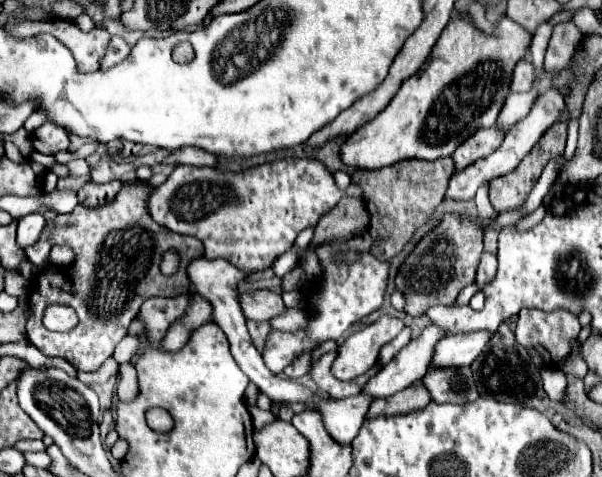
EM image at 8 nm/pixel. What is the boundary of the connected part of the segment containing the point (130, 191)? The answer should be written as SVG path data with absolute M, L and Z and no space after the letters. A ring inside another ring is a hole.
M125 181L111 203L105 203L103 207L77 205L71 213L57 215L53 221L47 221L37 243L25 249L27 259L39 267L35 277L37 293L29 293L27 339L43 355L61 357L77 371L95 371L107 357L113 355L115 345L127 335L127 329L137 317L145 299L179 297L191 291L191 281L183 271L183 265L179 275L163 277L163 273L159 273L161 253L165 253L165 249L169 247L175 247L179 249L185 263L191 257L203 257L203 243L191 235L171 233L151 219L147 201L153 191L155 187L145 181ZM111 231L119 231L119 241L115 243L115 247L111 243L109 257L103 259L101 247ZM53 245L67 245L73 249L73 267L59 267L49 261L49 251ZM53 301L67 303L77 311L79 325L73 331L55 333L43 327L41 315Z

